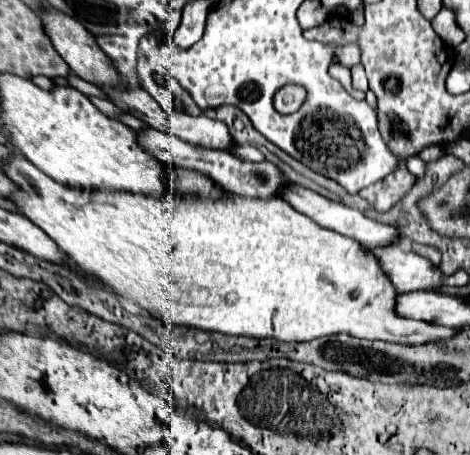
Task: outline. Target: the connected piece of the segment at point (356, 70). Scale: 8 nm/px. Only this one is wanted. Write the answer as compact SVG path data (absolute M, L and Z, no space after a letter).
M355 65L351 67L351 73L353 73L353 85L361 91L367 91L369 85L367 85L367 77L365 77L365 71L363 71L363 65Z

